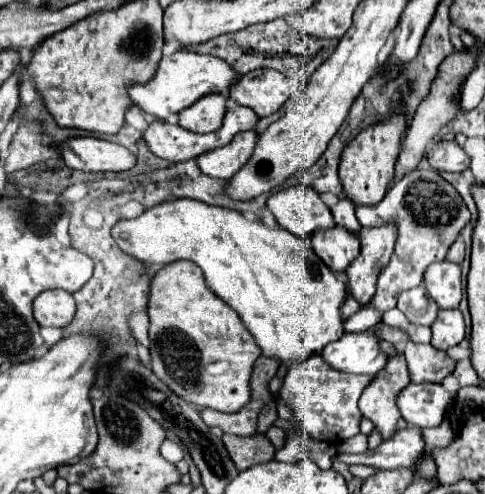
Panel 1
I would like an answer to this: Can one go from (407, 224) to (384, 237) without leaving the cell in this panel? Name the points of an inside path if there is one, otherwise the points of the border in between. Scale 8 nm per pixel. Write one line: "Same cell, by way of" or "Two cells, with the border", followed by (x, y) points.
Two cells, with the border (361, 226), (384, 226), (393, 220), (398, 224), (398, 238), (394, 254), (388, 266), (384, 267), (380, 277), (378, 277), (376, 291)

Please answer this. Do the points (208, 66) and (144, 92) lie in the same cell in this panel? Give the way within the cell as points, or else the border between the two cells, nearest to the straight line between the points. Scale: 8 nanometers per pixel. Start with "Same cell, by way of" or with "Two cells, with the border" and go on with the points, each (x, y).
Same cell, by way of (208, 76), (173, 86)

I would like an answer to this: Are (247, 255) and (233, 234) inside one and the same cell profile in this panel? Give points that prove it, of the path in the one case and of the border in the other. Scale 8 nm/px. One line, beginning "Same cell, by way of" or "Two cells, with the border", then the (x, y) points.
Same cell, by way of (247, 253)

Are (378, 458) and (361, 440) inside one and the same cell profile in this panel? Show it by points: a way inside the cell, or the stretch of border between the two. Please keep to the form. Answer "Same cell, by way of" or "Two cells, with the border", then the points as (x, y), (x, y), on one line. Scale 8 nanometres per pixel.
Two cells, with the border (338, 453), (362, 454), (367, 453), (369, 451)

